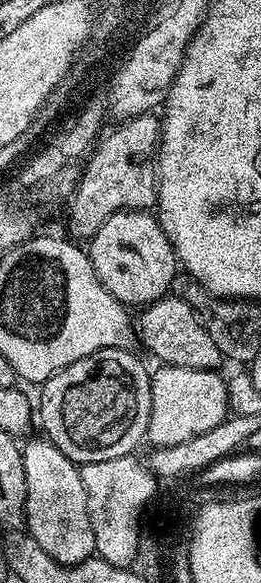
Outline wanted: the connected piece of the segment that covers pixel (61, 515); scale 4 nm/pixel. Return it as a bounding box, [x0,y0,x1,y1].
[22,436,96,566]

